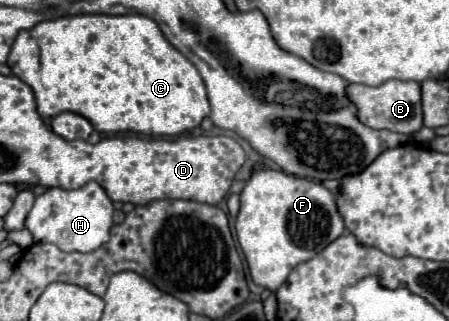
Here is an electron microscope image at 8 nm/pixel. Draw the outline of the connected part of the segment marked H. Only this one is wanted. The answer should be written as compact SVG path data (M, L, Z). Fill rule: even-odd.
M88 182L76 190L48 188L34 200L34 206L26 218L26 228L30 230L34 242L50 242L64 252L92 252L108 242L112 214L112 200L98 182Z

